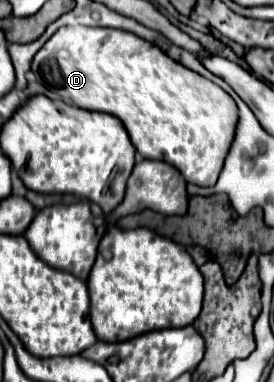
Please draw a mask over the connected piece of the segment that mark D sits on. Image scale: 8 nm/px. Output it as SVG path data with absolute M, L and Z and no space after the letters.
M62 26L34 56L32 72L64 102L120 118L144 158L172 164L186 182L216 184L234 140L238 106L220 86L174 62L152 42L126 30Z

